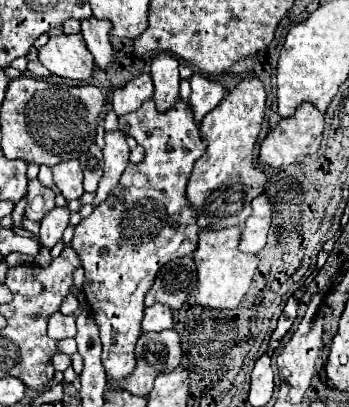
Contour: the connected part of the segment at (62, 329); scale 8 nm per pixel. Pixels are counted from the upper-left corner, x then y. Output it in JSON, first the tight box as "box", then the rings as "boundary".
{"box":[48,311,77,340],"boundary":[[[57,311],[48,321],[48,336],[52,339],[62,340],[74,338],[77,332],[75,317],[73,315],[63,315]]]}

